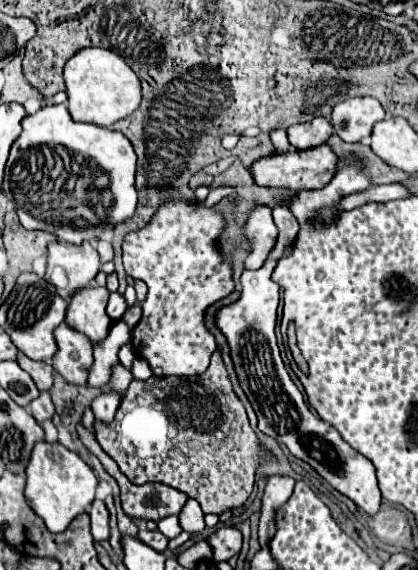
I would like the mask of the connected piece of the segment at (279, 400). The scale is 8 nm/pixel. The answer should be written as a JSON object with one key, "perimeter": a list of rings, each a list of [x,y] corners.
{"perimeter":[[[267,260],[259,270],[245,270],[241,276],[241,300],[217,312],[217,326],[231,346],[231,358],[253,410],[259,418],[259,430],[277,442],[285,444],[295,458],[313,466],[335,490],[351,498],[367,514],[377,514],[381,506],[381,492],[373,464],[359,456],[341,434],[319,416],[313,416],[303,400],[303,394],[293,384],[285,364],[279,356],[275,338],[275,318],[279,304],[279,286],[271,280],[277,260]]]}

